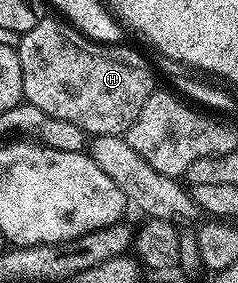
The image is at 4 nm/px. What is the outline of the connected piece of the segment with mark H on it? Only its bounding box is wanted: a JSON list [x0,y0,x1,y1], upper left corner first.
[16,17,155,136]

